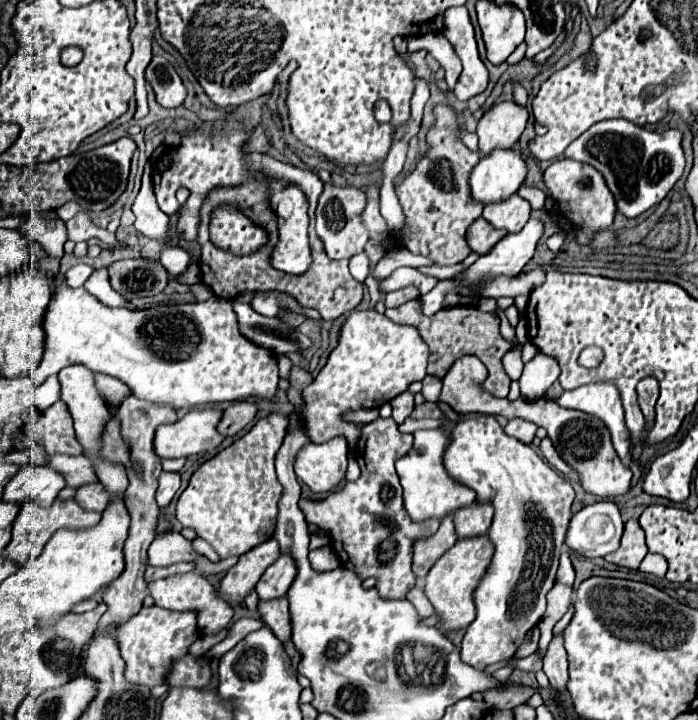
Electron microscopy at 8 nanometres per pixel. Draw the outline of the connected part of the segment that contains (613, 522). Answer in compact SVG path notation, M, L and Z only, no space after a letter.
M603 500L573 514L565 542L577 554L597 558L615 552L619 548L621 534L623 520L619 508L615 502Z

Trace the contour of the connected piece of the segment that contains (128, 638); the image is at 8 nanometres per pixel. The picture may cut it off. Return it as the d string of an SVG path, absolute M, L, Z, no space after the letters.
M159 606L141 608L121 630L115 632L121 648L121 656L127 664L125 678L141 686L161 686L165 684L165 670L181 656L187 654L187 648L197 640L197 620L195 614L177 614Z

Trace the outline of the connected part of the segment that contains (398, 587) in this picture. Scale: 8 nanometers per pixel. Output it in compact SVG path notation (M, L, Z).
M377 418L375 422L365 424L355 450L361 476L355 482L345 482L341 490L331 492L323 500L301 500L299 506L307 524L315 524L331 536L341 566L353 570L363 580L367 576L377 578L377 590L383 598L405 598L415 586L415 574L411 572L413 544L421 538L433 536L441 522L439 518L413 522L403 506L395 460L409 452L411 446L413 434L399 432L393 418Z

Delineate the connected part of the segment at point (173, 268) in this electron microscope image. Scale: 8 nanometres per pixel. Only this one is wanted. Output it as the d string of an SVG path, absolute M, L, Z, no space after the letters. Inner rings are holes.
M165 244L159 262L167 268L171 276L181 276L189 266L189 254L185 254L185 250L177 250L177 246L171 248Z

